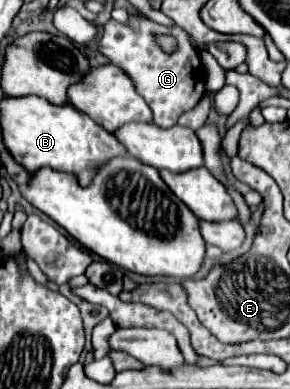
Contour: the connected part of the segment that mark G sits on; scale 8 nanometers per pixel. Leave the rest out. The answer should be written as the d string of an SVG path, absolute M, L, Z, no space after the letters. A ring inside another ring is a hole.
M130 17L130 25L120 25L118 21L108 21L104 25L104 35L98 41L98 49L114 65L124 69L136 85L136 91L146 99L154 113L154 123L158 127L176 125L178 117L190 111L206 91L206 79L202 71L200 53L190 45L188 33L180 27L164 27L144 17ZM170 35L176 39L178 47L172 53L160 49L156 37Z

